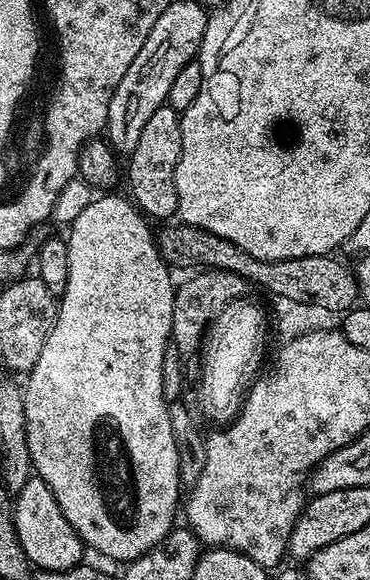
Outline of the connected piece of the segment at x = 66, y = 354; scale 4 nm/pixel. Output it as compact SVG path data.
M106 192L101 196L95 197L92 202L84 208L84 212L76 217L76 220L68 226L68 237L66 243L68 244L68 284L64 288L64 292L60 296L60 301L57 303L57 314L55 316L55 324L51 328L51 332L47 337L47 342L44 344L40 351L39 362L28 371L27 382L24 382L24 416L26 417L26 434L27 446L30 453L30 464L33 473L37 477L44 480L44 484L48 484L48 488L52 492L52 496L56 496L56 504L60 504L60 512L64 512L64 518L68 520L68 524L72 524L72 528L82 537L83 543L87 547L90 546L98 554L103 554L106 558L111 558L114 562L122 562L121 564L129 564L140 556L144 556L150 550L154 549L166 539L166 535L171 530L175 529L176 522L174 522L174 513L179 513L180 500L178 504L178 490L180 491L180 483L178 480L178 453L176 452L176 440L172 436L172 420L170 419L171 407L166 401L164 396L164 388L162 387L162 365L164 364L164 352L167 346L171 345L171 330L173 328L173 302L174 293L176 289L176 282L170 279L172 274L171 267L166 265L165 260L160 256L158 251L158 244L156 241L155 231L150 231L151 223L148 221L145 214L134 205L129 197L117 198L117 193Z

